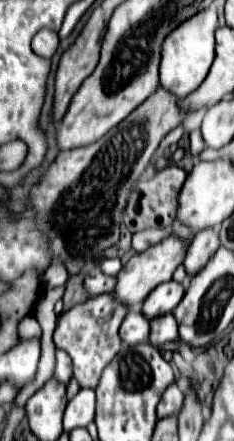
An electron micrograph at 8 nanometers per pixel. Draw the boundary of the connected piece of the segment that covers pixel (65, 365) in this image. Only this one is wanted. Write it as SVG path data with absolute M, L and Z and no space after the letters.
M56 351L56 371L54 371L54 377L60 381L60 383L68 383L70 377L72 377L72 361L70 357L64 353L64 351Z

